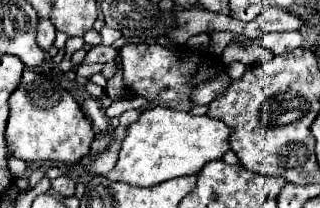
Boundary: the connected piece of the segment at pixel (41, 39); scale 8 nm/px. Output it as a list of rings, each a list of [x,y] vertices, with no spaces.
[[[41,19],[39,21],[39,29],[37,29],[37,43],[43,51],[49,51],[49,47],[53,45],[55,39],[55,27],[49,19]]]

